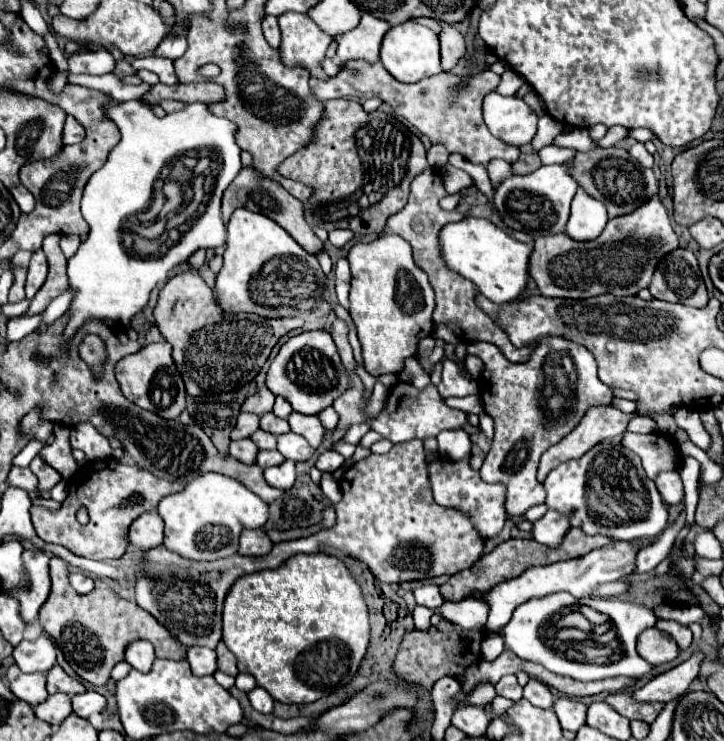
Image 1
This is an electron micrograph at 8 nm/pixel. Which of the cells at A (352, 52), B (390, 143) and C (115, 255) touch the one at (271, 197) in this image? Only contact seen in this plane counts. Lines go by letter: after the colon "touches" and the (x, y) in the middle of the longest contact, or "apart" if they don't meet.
A: apart
B: touches (304, 218)
C: touches (222, 195)

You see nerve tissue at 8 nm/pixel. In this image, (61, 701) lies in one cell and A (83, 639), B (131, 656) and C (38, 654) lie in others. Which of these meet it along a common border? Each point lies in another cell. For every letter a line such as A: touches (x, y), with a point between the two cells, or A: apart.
A: apart
B: apart
C: apart

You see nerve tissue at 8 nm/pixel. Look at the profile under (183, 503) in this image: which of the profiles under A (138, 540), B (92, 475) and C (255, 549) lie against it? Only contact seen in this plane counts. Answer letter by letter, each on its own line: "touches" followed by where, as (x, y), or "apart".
A: touches (163, 525)
B: touches (169, 494)
C: touches (241, 532)

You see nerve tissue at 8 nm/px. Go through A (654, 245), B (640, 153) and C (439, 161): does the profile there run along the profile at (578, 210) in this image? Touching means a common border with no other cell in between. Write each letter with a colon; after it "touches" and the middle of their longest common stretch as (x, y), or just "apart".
A: touches (586, 240)
B: apart
C: apart

